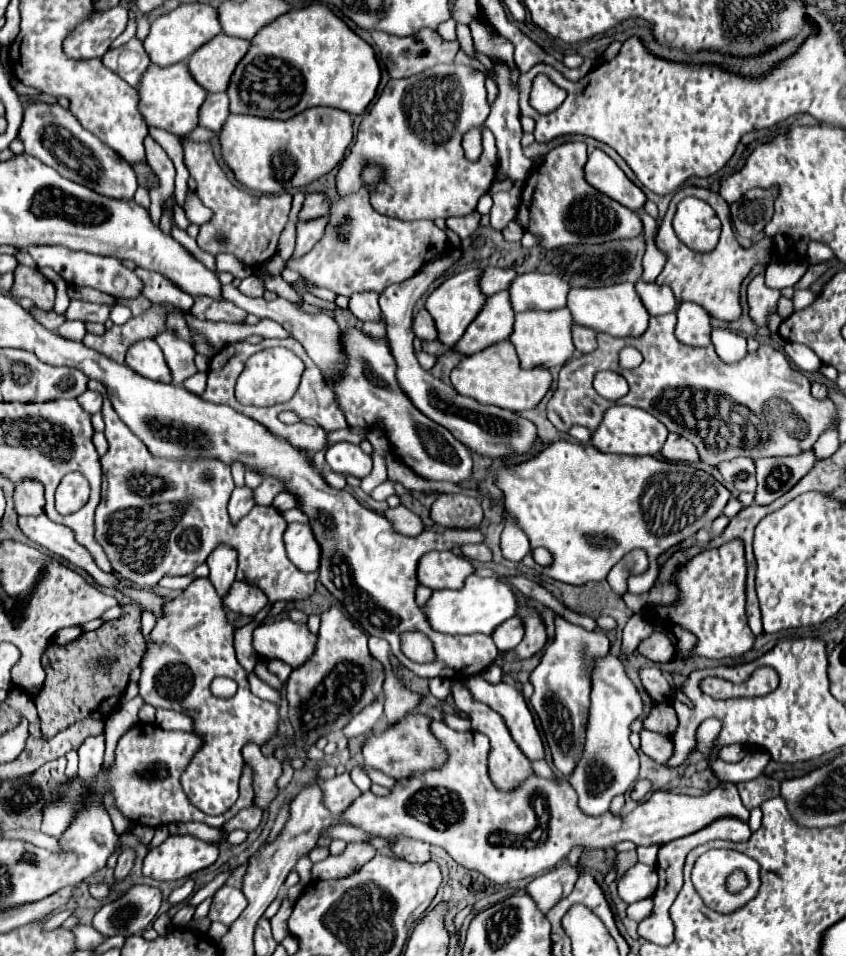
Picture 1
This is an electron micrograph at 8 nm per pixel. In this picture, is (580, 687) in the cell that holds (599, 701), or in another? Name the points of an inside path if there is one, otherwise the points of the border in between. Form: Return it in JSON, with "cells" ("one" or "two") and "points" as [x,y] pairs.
{"cells":"two","points":[[570,775],[577,766],[578,760],[582,757],[590,707],[592,674],[595,667],[597,667],[597,661],[604,659],[610,654]]}

